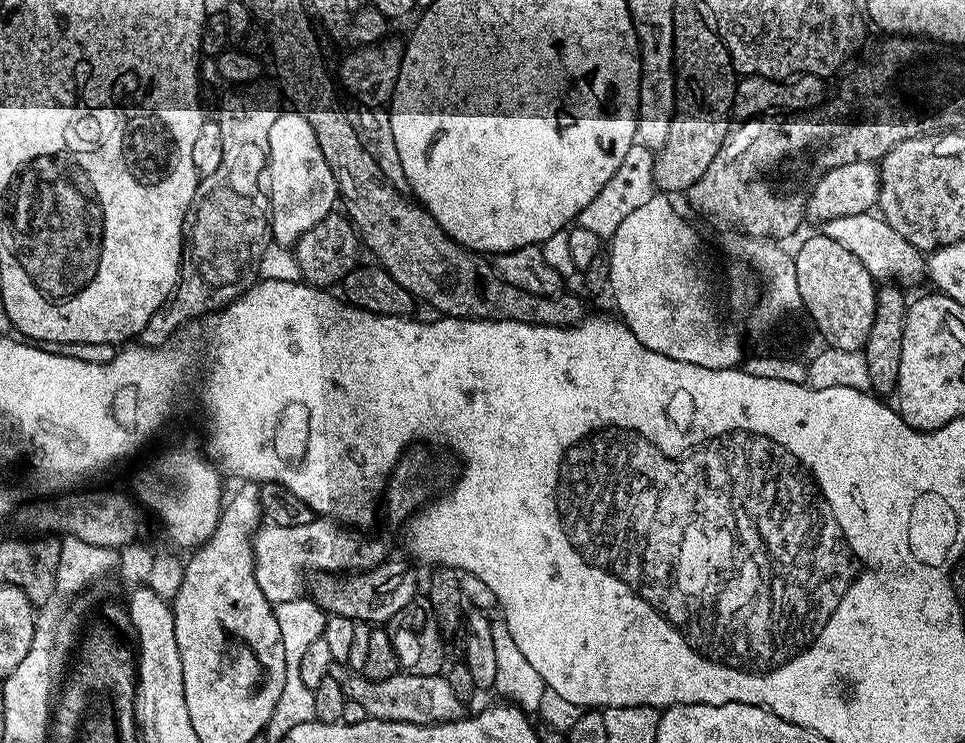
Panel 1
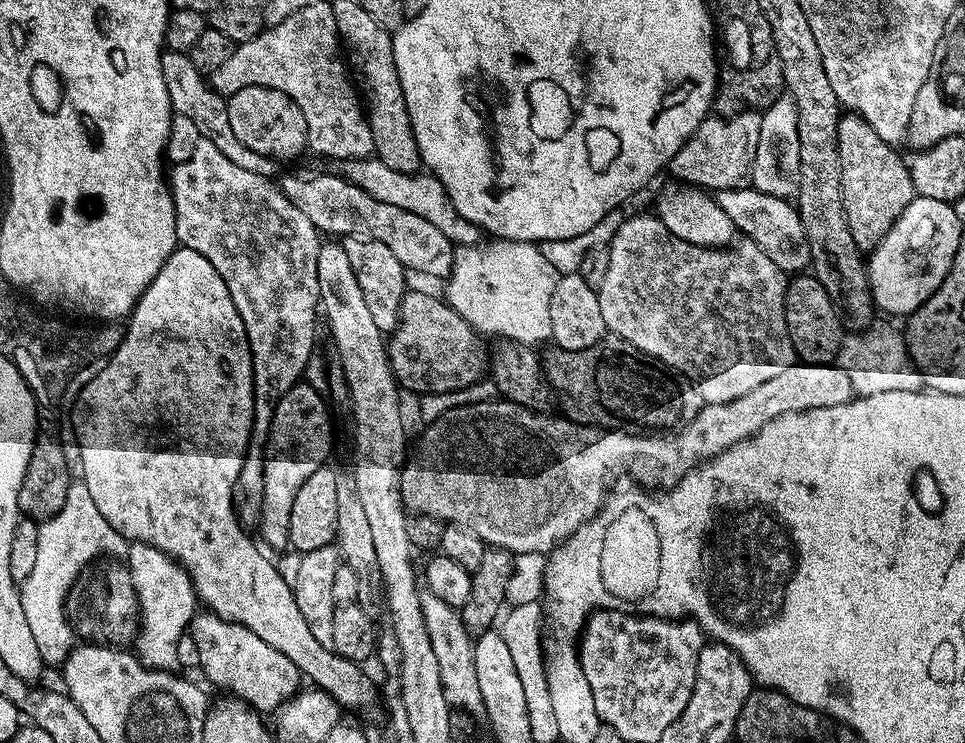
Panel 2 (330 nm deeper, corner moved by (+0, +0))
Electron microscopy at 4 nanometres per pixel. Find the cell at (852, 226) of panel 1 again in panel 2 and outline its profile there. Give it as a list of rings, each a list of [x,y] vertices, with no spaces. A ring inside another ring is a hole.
[[[741,186],[738,188],[721,188],[715,193],[714,199],[730,218],[737,233],[753,240],[756,245],[781,268],[785,274],[800,274],[811,265],[812,255],[800,214],[795,203],[774,198],[770,194],[762,194],[757,188]]]

